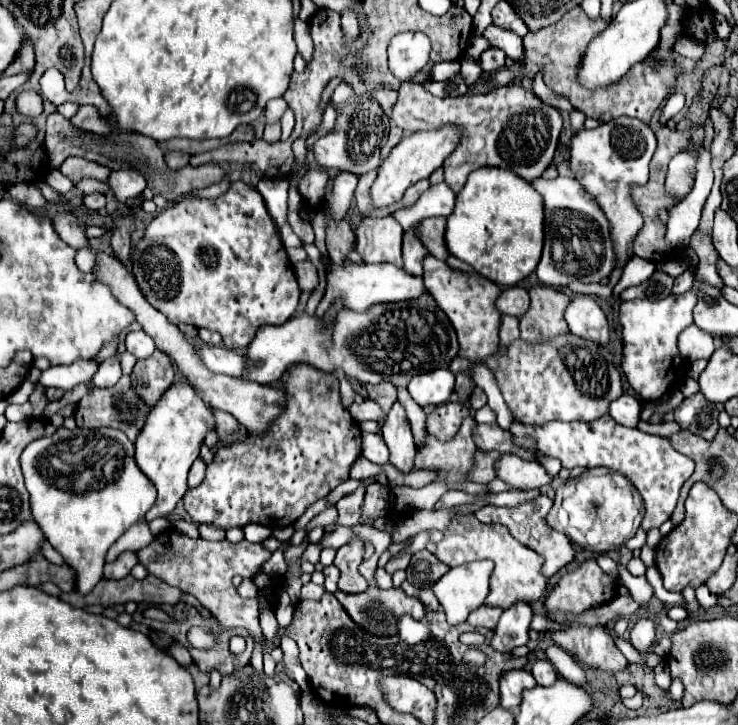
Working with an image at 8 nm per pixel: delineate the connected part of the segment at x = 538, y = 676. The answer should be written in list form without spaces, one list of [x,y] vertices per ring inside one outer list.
[[[537,660],[537,662],[533,664],[531,672],[533,672],[533,676],[535,676],[535,680],[537,680],[539,686],[551,686],[551,684],[555,684],[555,680],[559,678],[557,670],[555,670],[553,664],[547,662],[547,660]]]

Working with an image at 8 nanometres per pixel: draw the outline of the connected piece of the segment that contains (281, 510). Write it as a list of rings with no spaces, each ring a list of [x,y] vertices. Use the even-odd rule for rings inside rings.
[[[295,364],[283,374],[281,382],[285,406],[267,432],[257,436],[247,432],[243,438],[221,446],[215,452],[213,462],[207,466],[205,480],[197,488],[189,488],[189,492],[183,496],[185,512],[189,514],[191,522],[213,524],[223,530],[233,526],[243,528],[249,522],[263,524],[271,530],[291,526],[313,502],[325,498],[335,486],[349,478],[351,464],[361,456],[361,430],[341,404],[339,380],[333,374],[311,368],[309,364]]]

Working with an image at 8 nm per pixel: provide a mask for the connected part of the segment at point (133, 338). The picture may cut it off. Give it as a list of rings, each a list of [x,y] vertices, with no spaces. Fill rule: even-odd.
[[[137,330],[137,332],[129,332],[125,336],[125,350],[137,358],[147,358],[153,354],[155,344],[153,344],[151,336],[147,336],[143,330]]]

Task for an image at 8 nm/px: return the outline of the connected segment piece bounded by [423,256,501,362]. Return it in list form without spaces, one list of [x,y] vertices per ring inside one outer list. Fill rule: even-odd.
[[[427,256],[423,262],[425,274],[425,288],[435,298],[439,308],[447,314],[451,320],[457,340],[459,340],[459,356],[481,362],[489,356],[493,356],[499,348],[499,326],[501,326],[501,312],[495,306],[495,300],[501,294],[501,288],[479,276],[479,274],[465,274],[459,270],[451,270],[443,260],[437,260],[435,256]]]

